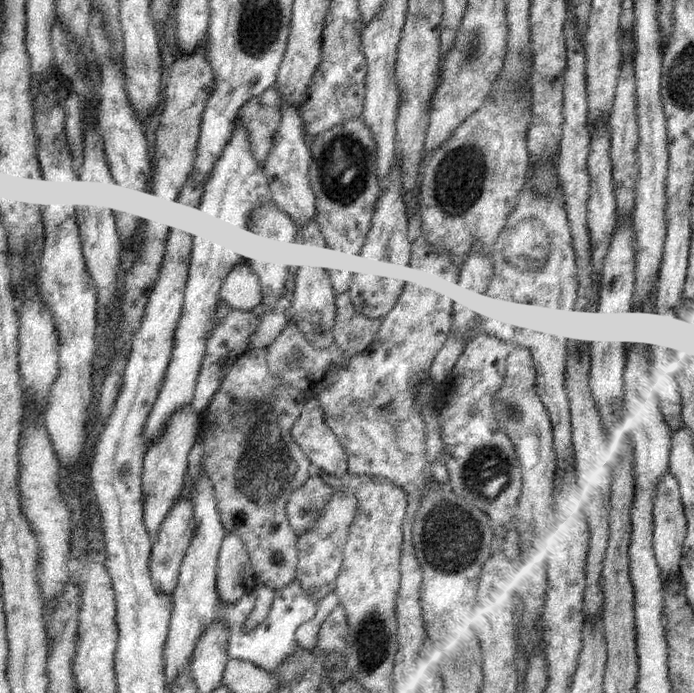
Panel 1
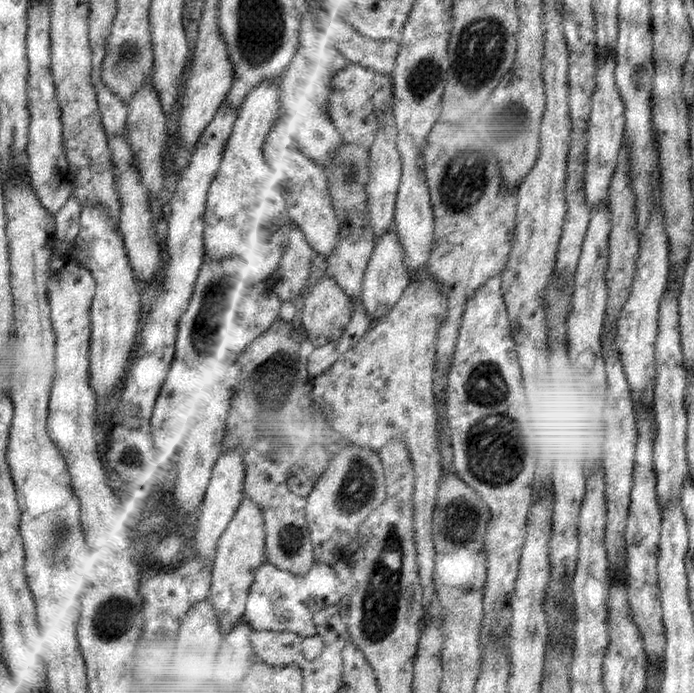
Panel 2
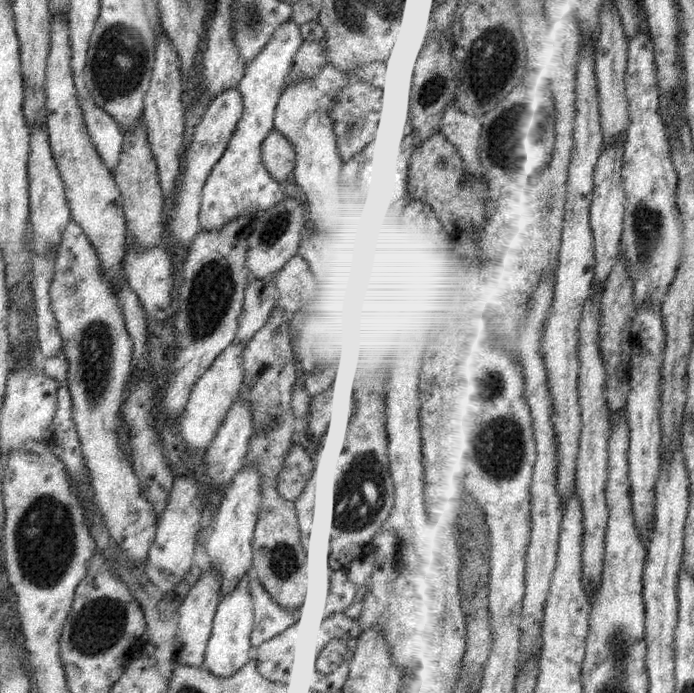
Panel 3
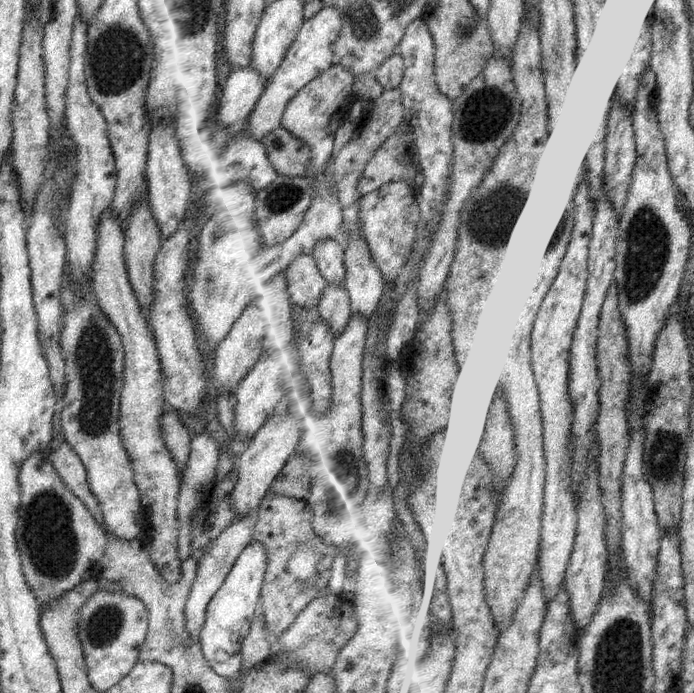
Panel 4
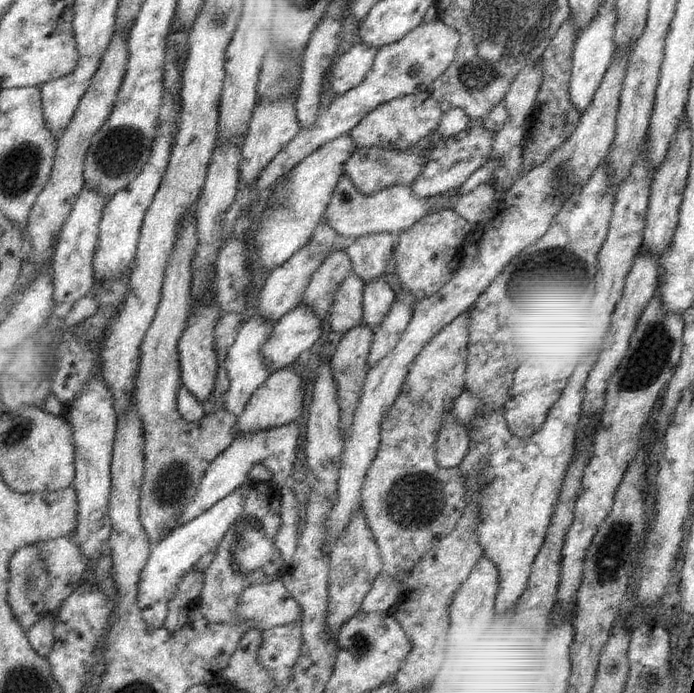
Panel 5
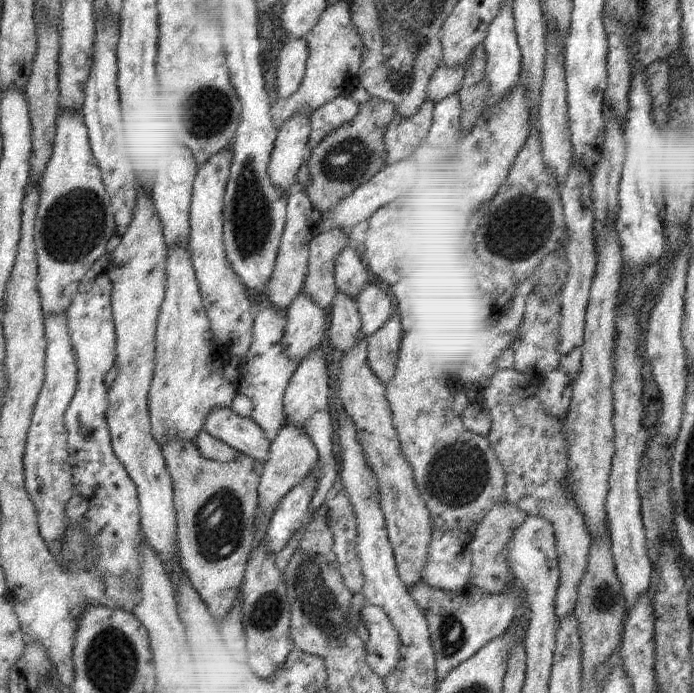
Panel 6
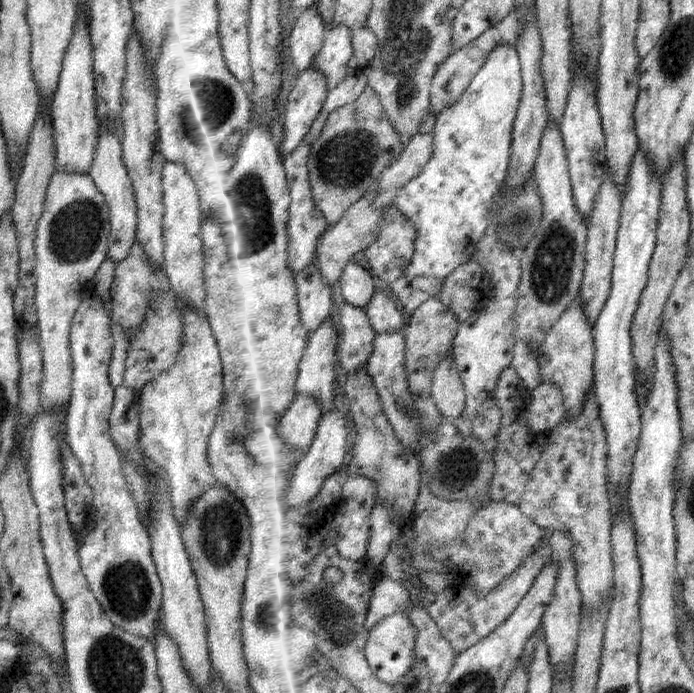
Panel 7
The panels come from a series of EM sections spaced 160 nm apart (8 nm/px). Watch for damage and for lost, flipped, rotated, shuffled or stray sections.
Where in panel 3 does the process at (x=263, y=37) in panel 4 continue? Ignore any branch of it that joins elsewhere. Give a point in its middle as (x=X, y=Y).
(x=240, y=186)

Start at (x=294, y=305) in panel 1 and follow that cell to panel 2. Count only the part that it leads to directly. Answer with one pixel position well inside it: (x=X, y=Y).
(x=328, y=310)

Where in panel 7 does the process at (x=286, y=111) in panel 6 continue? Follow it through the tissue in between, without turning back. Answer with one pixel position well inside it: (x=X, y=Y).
(x=334, y=60)

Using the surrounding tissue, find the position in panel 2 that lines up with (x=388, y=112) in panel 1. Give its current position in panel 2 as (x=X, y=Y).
(x=393, y=112)

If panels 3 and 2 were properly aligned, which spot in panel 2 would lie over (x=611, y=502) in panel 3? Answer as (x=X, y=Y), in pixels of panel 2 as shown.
(x=606, y=500)

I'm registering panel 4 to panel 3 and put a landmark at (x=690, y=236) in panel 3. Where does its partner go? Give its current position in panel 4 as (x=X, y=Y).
(x=689, y=239)

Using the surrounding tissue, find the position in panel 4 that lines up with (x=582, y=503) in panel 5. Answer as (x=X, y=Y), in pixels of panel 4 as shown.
(x=622, y=427)

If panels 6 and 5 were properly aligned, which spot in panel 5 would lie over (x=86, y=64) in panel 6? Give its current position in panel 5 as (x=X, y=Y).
(x=177, y=1)

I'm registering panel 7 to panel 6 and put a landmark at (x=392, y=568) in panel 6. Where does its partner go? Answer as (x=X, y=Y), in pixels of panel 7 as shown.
(x=391, y=562)

